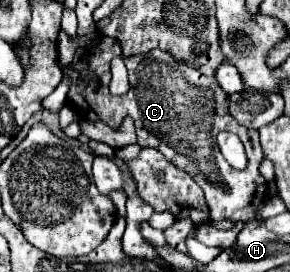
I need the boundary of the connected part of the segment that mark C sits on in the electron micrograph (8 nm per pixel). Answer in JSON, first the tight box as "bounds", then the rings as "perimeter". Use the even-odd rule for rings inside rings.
{"bounds":[62,40,267,222],"perimeter":[[[114,40],[112,46],[94,44],[86,52],[86,62],[90,70],[96,74],[96,82],[82,82],[78,70],[66,66],[62,74],[72,80],[78,92],[84,96],[88,108],[96,114],[98,120],[108,124],[110,128],[118,130],[126,116],[134,120],[136,128],[136,144],[156,148],[162,152],[174,166],[186,170],[204,190],[204,196],[214,222],[218,220],[232,220],[232,222],[248,222],[256,216],[256,200],[265,200],[267,192],[266,180],[262,180],[258,172],[258,164],[264,158],[260,150],[260,142],[254,128],[246,128],[238,124],[228,110],[228,94],[218,86],[214,76],[204,76],[200,70],[188,66],[186,62],[174,60],[168,52],[154,48],[146,54],[136,54],[124,58],[128,68],[130,90],[122,96],[112,96],[108,92],[110,84],[110,60],[120,56],[120,44]],[[228,130],[236,132],[242,138],[244,150],[248,158],[244,170],[234,170],[220,154],[216,144],[216,134]]]}

